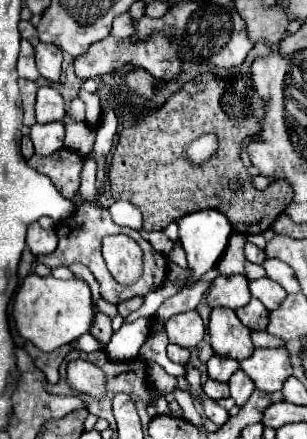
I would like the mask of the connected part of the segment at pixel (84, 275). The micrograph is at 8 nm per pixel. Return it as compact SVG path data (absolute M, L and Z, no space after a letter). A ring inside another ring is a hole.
M73 264L71 266L71 272L77 276L77 278L81 278L89 288L91 288L91 298L93 298L93 306L97 306L97 302L99 302L99 284L97 284L97 280L93 280L93 276L89 274L89 270L87 270L87 266L81 266L81 264Z

